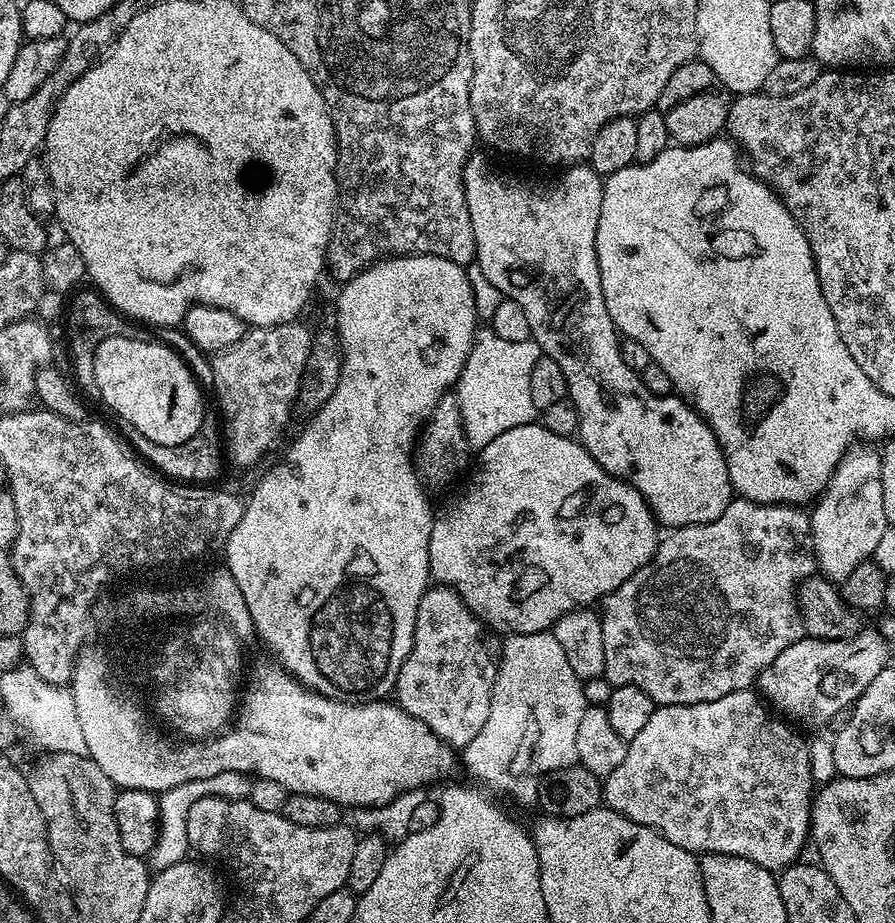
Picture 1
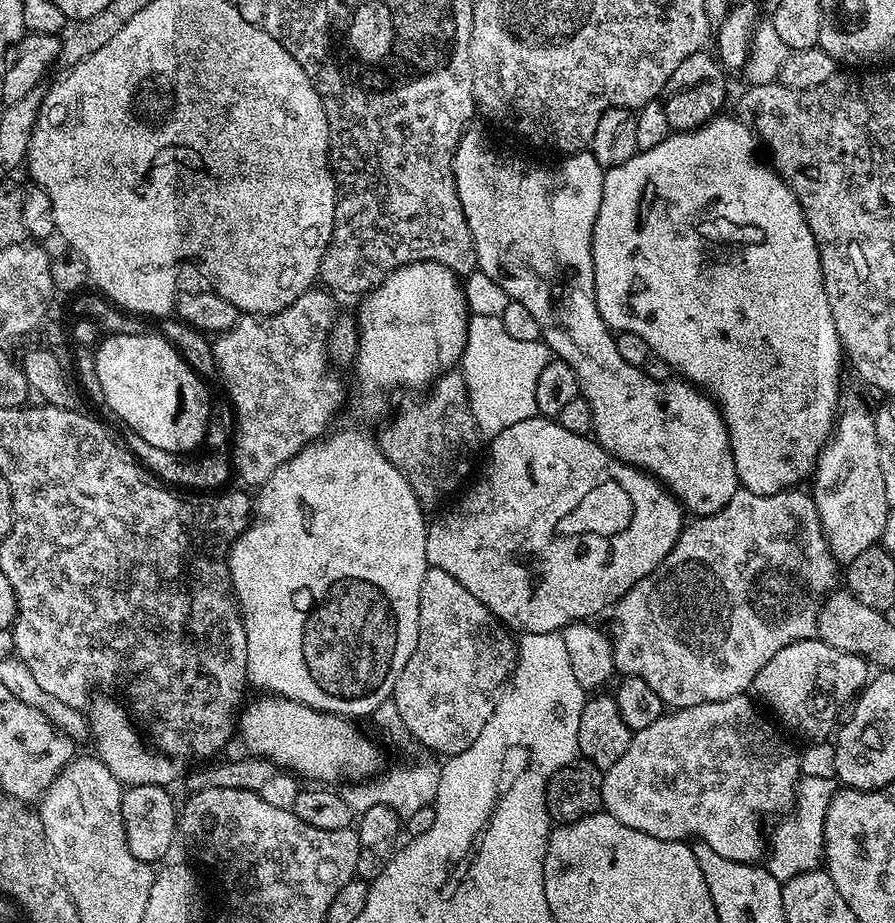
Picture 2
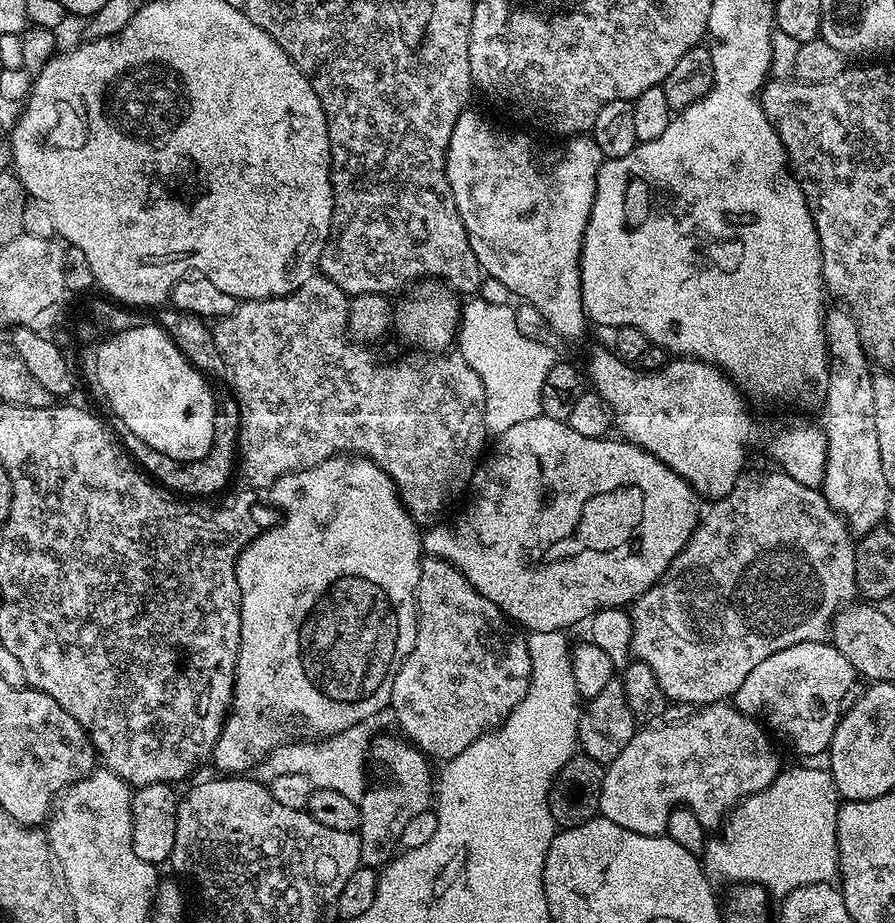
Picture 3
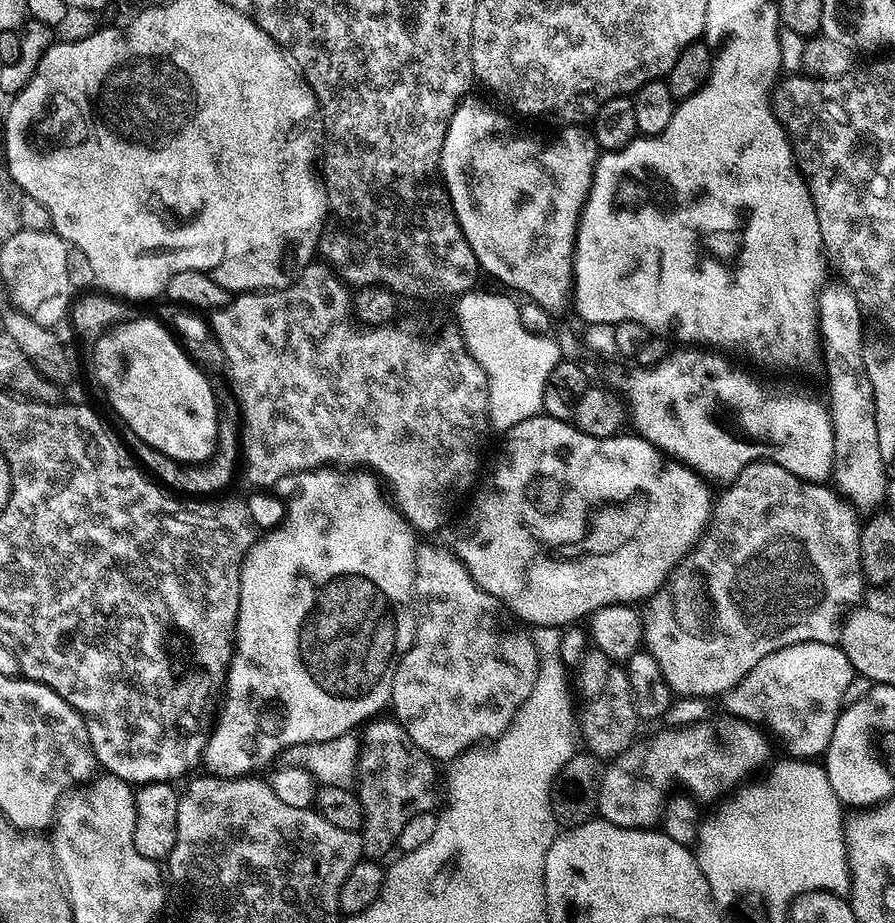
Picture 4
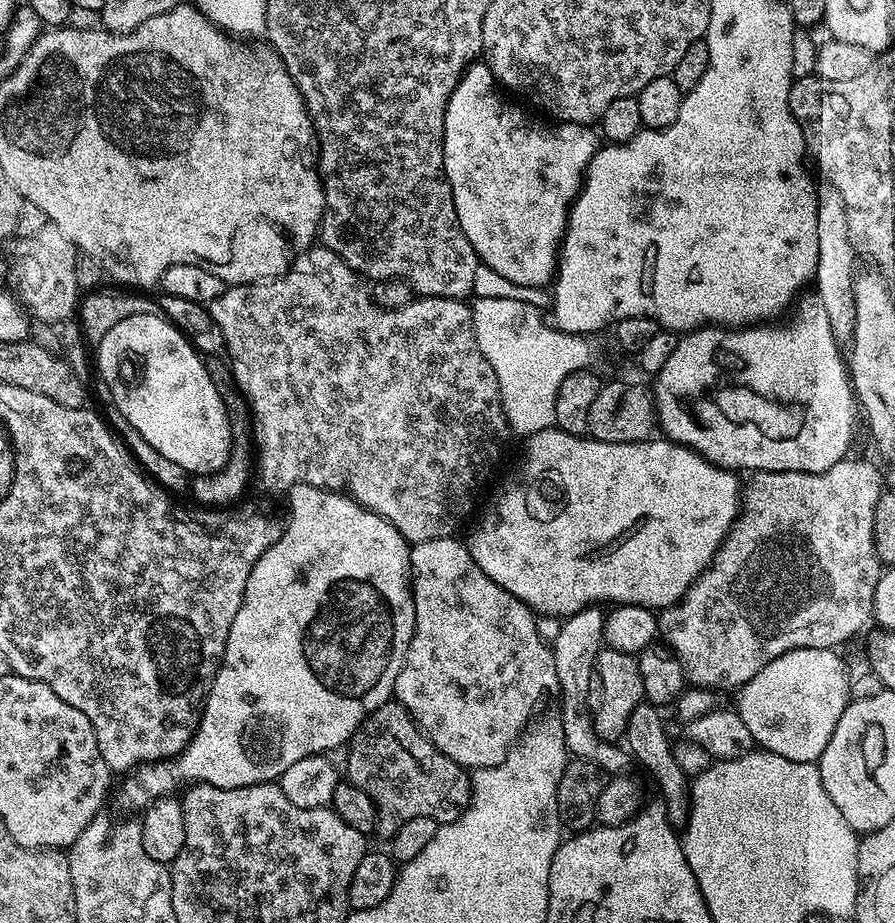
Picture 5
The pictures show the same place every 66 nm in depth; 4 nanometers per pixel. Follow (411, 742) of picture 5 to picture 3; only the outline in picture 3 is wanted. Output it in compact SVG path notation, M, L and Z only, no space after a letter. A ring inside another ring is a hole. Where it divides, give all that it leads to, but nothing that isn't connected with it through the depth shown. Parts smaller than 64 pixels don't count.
M403 735L380 736L370 744L371 759L388 767L388 781L376 784L359 797L360 806L360 863L363 867L381 869L401 847L400 839L406 822L434 804L434 768L429 757Z

